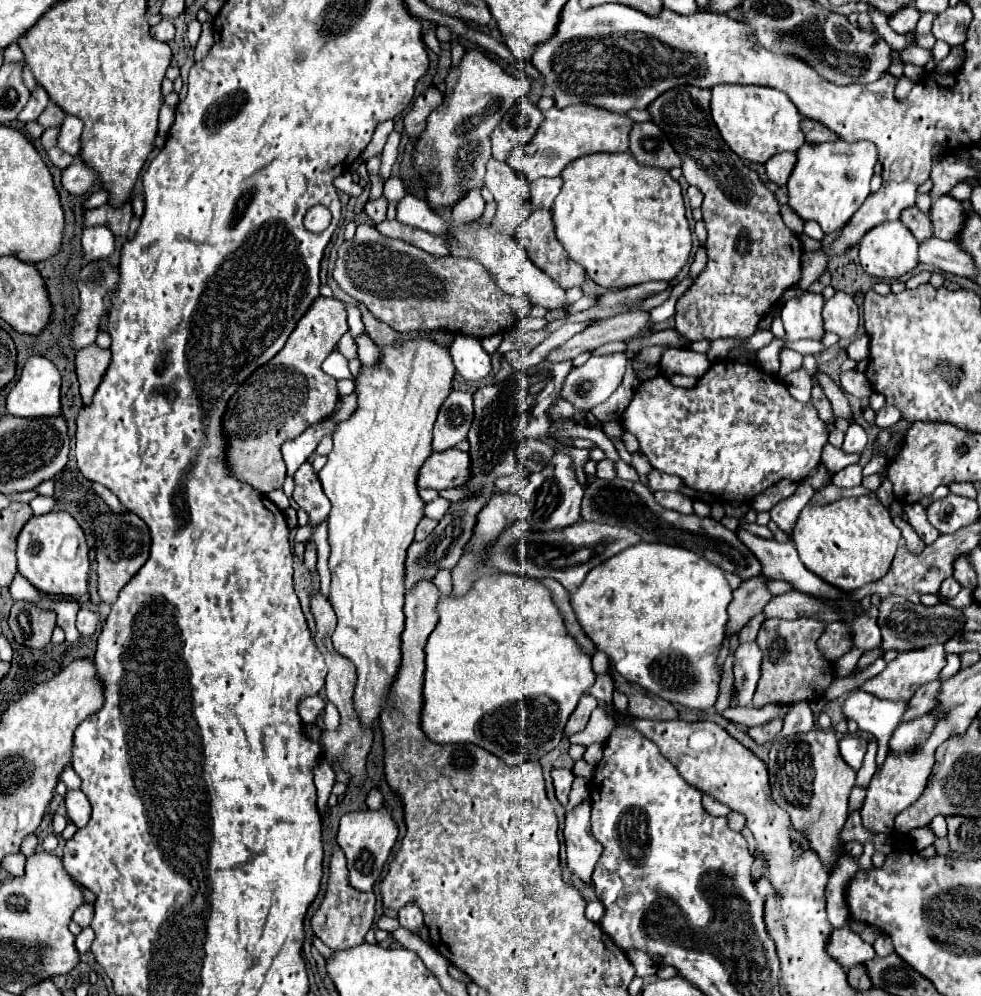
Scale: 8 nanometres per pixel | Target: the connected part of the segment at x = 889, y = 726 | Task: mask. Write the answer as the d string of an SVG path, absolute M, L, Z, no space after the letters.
M857 690L843 702L841 710L845 720L855 720L859 730L871 732L879 740L879 750L889 752L889 738L901 724L907 702L887 702Z

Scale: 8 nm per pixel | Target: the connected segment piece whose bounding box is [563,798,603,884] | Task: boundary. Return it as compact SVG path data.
M583 800L565 816L565 846L567 846L567 866L569 870L579 876L583 882L591 884L593 866L601 856L601 844L593 840L591 826L591 800Z

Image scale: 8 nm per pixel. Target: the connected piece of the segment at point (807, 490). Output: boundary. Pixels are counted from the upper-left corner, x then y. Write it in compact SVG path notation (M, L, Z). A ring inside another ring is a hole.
M801 482L797 486L797 492L787 498L787 500L781 500L777 506L773 506L769 510L771 514L771 520L779 526L779 530L783 530L785 534L791 534L793 532L793 526L795 526L795 520L801 512L801 508L811 500L813 496L813 486L809 482Z

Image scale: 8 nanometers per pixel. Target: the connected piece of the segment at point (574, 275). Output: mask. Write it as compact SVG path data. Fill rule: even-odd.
M539 208L535 210L517 230L517 242L521 244L521 248L527 252L527 256L533 260L533 264L537 264L537 268L541 268L545 274L553 276L553 280L557 280L561 284L561 288L573 288L573 286L581 286L583 278L585 278L585 270L573 262L565 248L555 240L555 228L553 228L553 220L551 220L551 212L547 208Z

